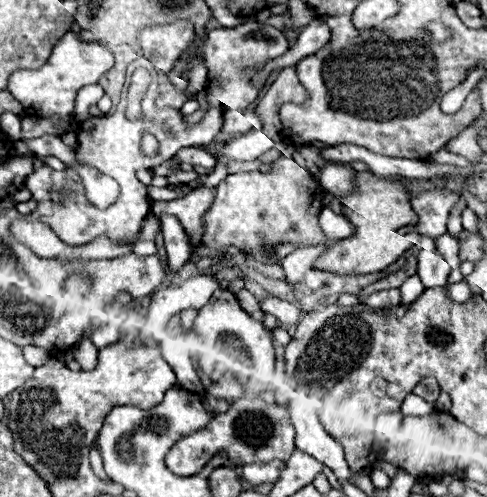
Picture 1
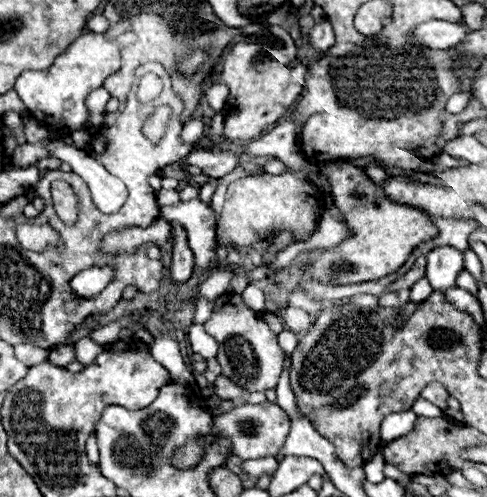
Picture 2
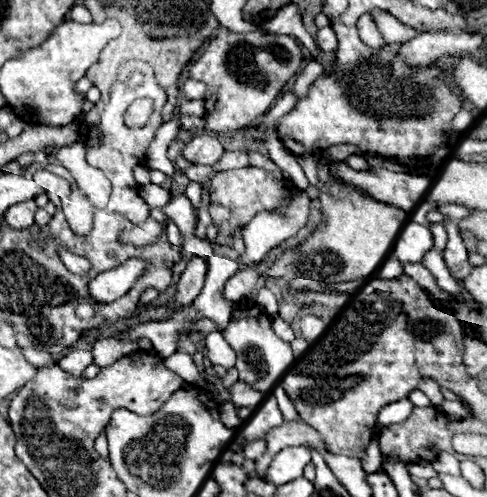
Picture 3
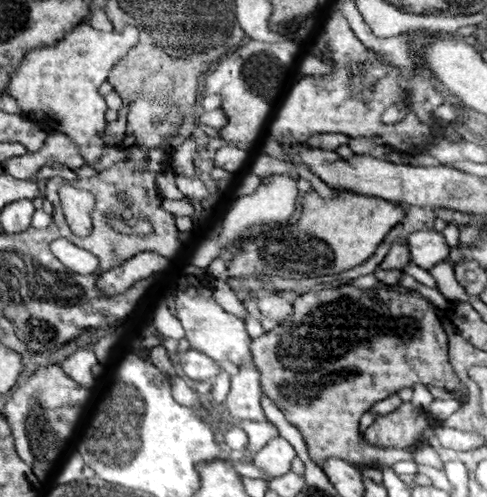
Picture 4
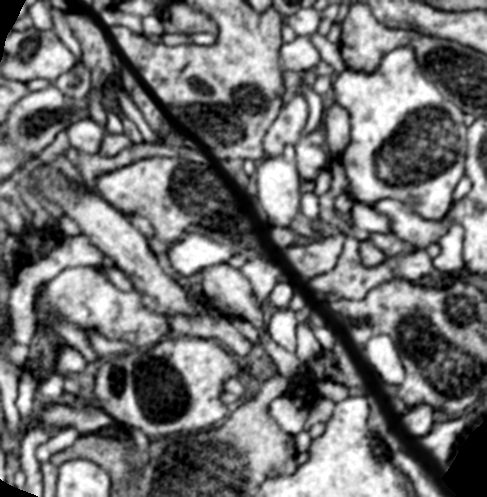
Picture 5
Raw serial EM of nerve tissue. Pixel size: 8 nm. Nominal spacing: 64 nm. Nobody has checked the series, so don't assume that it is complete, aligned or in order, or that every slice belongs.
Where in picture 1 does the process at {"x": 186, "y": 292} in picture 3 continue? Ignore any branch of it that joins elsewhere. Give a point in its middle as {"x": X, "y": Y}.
{"x": 179, "y": 252}

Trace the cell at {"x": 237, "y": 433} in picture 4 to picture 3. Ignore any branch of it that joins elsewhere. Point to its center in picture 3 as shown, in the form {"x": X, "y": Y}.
{"x": 253, "y": 453}

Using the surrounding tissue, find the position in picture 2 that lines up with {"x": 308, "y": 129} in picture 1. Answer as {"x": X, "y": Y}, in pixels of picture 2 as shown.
{"x": 333, "y": 146}

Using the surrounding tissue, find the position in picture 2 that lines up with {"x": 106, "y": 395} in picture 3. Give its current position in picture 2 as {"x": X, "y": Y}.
{"x": 94, "y": 390}

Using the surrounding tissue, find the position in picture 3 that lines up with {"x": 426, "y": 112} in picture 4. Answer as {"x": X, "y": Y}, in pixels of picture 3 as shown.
{"x": 438, "y": 123}

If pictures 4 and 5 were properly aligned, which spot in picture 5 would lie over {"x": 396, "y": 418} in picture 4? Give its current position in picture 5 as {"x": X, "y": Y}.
{"x": 182, "y": 22}

